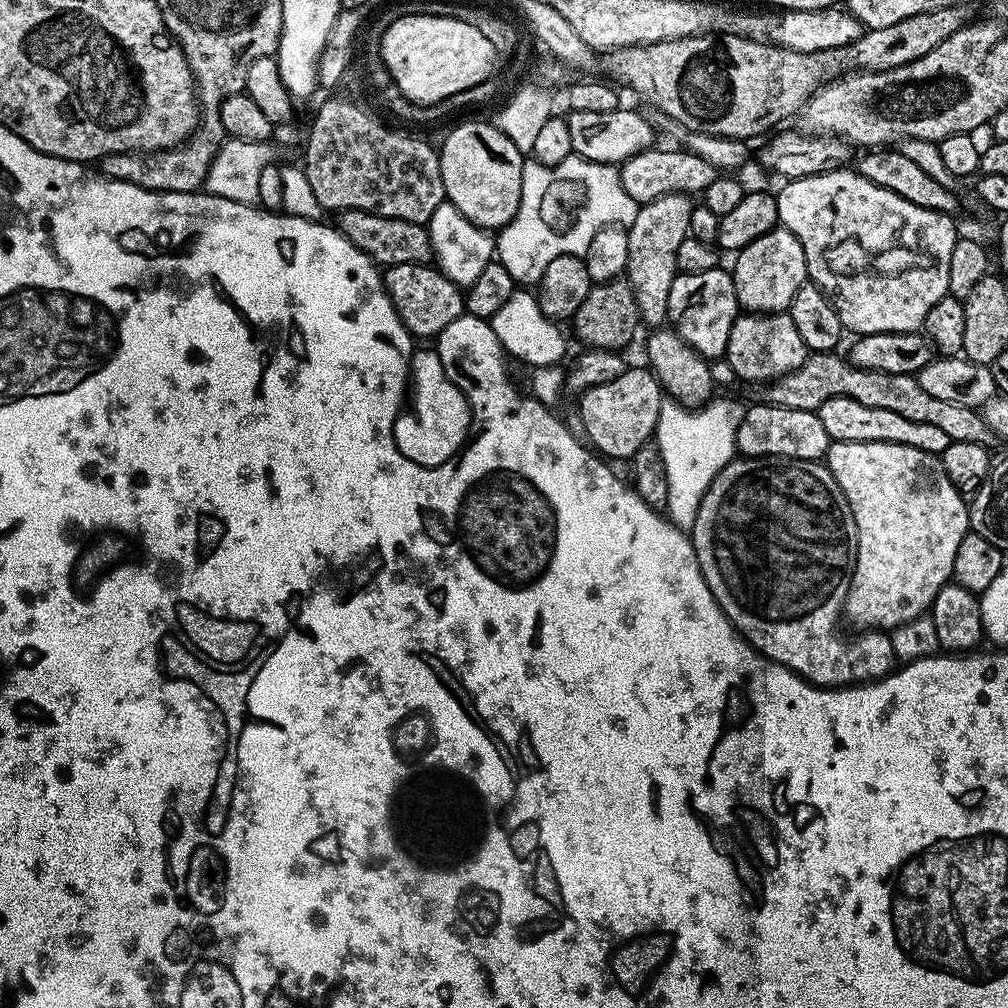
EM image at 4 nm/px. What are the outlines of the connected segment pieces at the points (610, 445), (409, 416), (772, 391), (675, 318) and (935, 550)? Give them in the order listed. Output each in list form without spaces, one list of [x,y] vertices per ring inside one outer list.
[[[625,367],[624,372],[614,378],[614,382],[602,382],[602,386],[586,389],[579,400],[583,435],[601,457],[613,456],[616,460],[627,461],[656,435],[662,389],[647,367]]]
[[[434,348],[415,349],[409,357],[410,410],[401,411],[392,427],[396,449],[416,465],[437,468],[462,449],[471,431],[472,411],[468,400],[449,380]]]
[[[839,351],[811,353],[806,362],[798,366],[798,370],[777,380],[767,381],[759,392],[759,399],[763,403],[807,412],[816,412],[822,402],[830,402],[830,398],[854,398],[854,402],[862,402],[862,406],[874,406],[874,410],[894,410],[894,414],[902,414],[902,418],[910,418],[910,422],[926,422],[943,430],[951,440],[974,442],[989,450],[995,449],[995,444],[998,444],[996,432],[990,430],[985,422],[983,411],[934,398],[927,390],[922,390],[922,386],[918,386],[915,375],[862,370]]]
[[[723,267],[714,270],[702,270],[702,274],[680,272],[670,286],[670,306],[667,323],[676,329],[676,333],[705,358],[723,357],[726,342],[730,342],[730,326],[734,326],[738,315],[736,291],[731,271]]]
[[[831,441],[828,445],[826,463],[830,474],[834,474],[834,482],[842,486],[842,494],[846,494],[846,502],[850,502],[850,510],[854,514],[854,526],[858,526],[858,558],[852,575],[852,585],[848,591],[848,597],[844,603],[844,616],[853,624],[856,630],[891,630],[902,626],[906,622],[916,620],[925,615],[931,609],[938,590],[944,584],[952,580],[952,567],[954,566],[954,554],[958,554],[958,546],[962,538],[970,531],[970,508],[965,497],[950,482],[946,474],[944,464],[939,455],[926,450],[914,450],[914,446],[902,446],[890,442],[842,442]]]

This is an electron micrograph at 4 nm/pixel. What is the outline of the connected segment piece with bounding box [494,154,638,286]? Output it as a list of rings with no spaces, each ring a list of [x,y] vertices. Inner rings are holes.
[[[575,154],[554,166],[540,164],[535,158],[525,159],[522,170],[522,202],[518,206],[516,217],[505,228],[499,229],[495,237],[495,259],[506,266],[506,270],[510,270],[517,285],[535,285],[542,278],[546,266],[554,262],[554,258],[562,258],[562,254],[583,256],[598,230],[632,224],[637,207],[634,198],[622,190],[619,171],[613,165],[590,162]]]

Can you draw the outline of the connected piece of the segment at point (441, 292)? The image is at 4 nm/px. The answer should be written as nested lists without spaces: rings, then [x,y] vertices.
[[[431,263],[394,264],[385,267],[382,275],[384,278],[384,289],[387,290],[388,297],[392,300],[394,310],[398,314],[400,321],[406,326],[408,333],[413,337],[429,336],[429,338],[435,338],[439,336],[442,330],[446,330],[446,326],[450,326],[450,322],[454,322],[459,316],[465,315],[465,293],[454,282],[450,282],[450,278],[446,278],[446,274],[442,274],[440,269]]]

